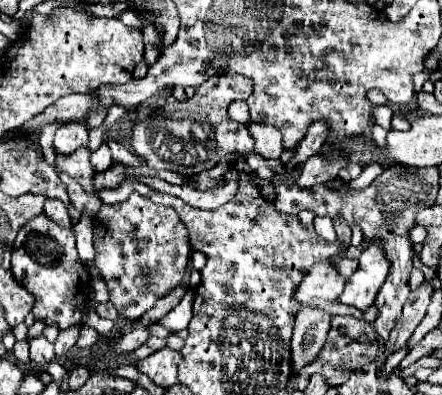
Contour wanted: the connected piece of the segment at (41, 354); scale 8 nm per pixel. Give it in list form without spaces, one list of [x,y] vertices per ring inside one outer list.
[[[37,336],[29,340],[29,348],[31,348],[31,360],[35,364],[49,364],[55,360],[55,350],[53,344],[45,338],[45,336]]]

